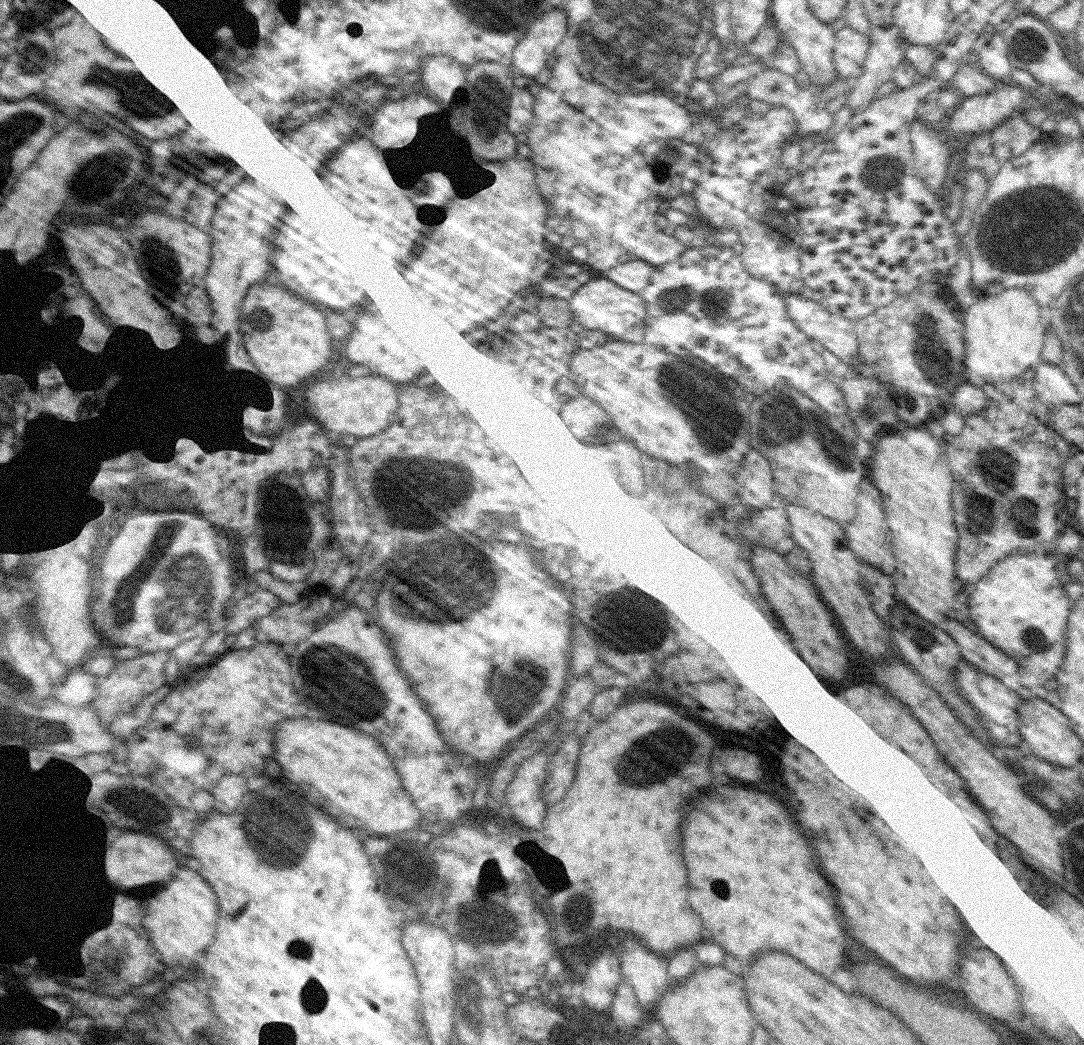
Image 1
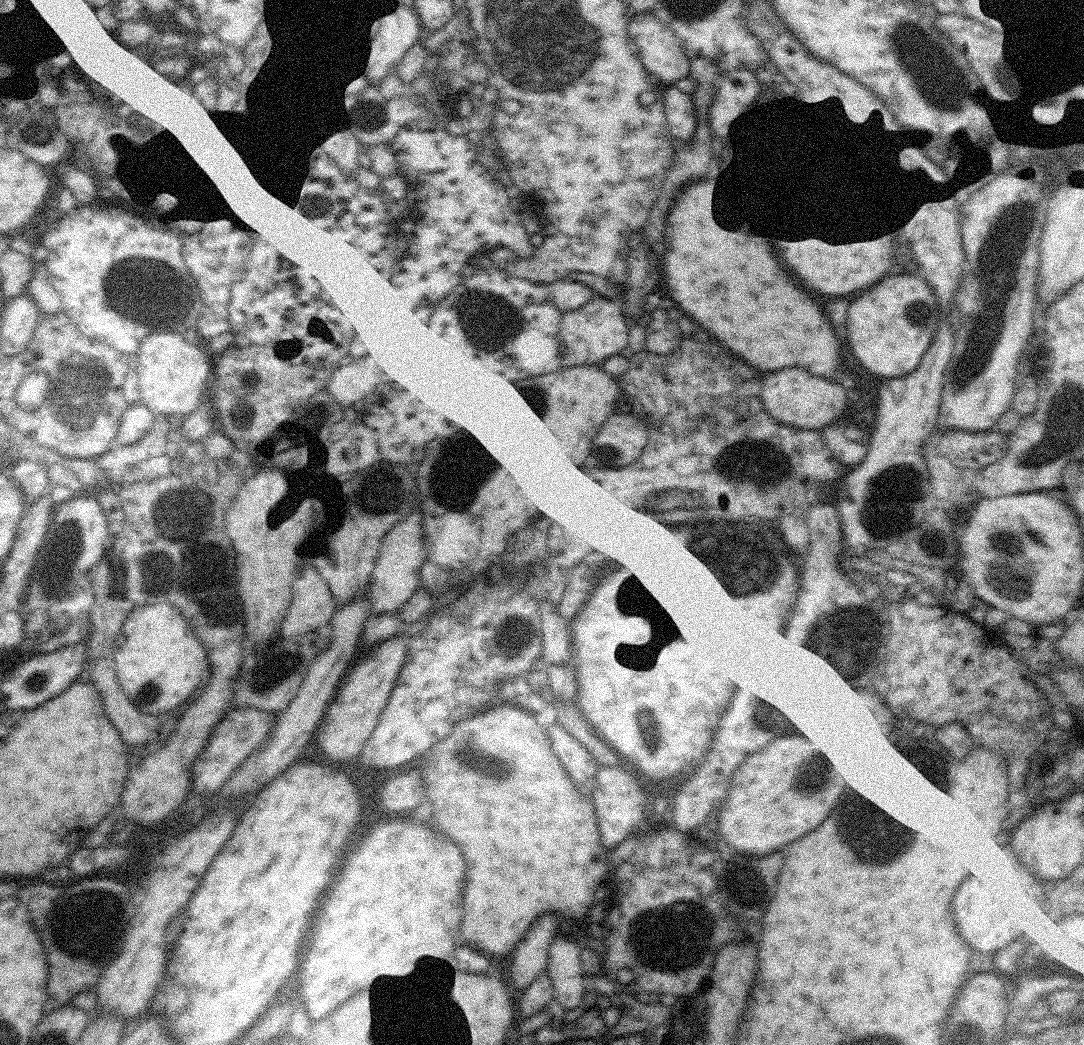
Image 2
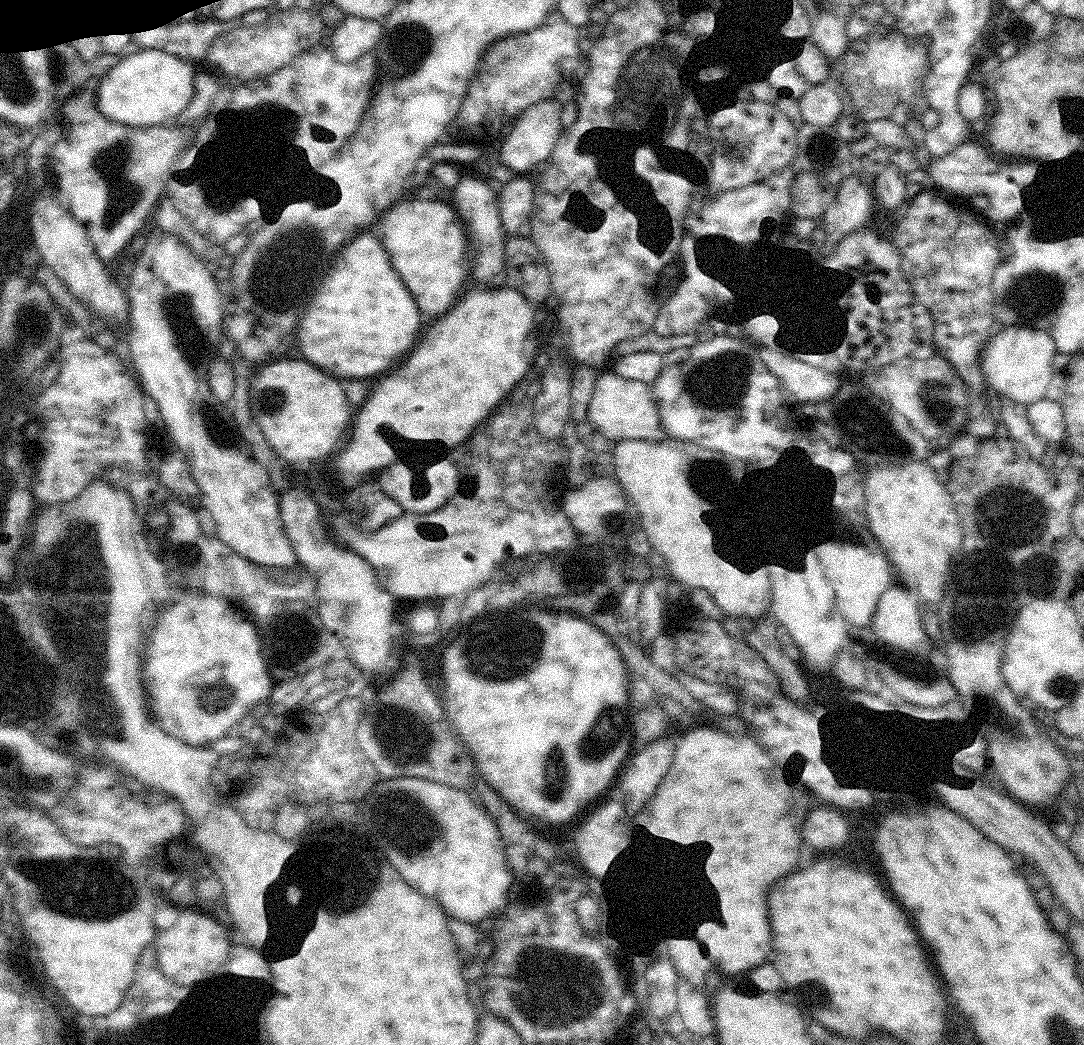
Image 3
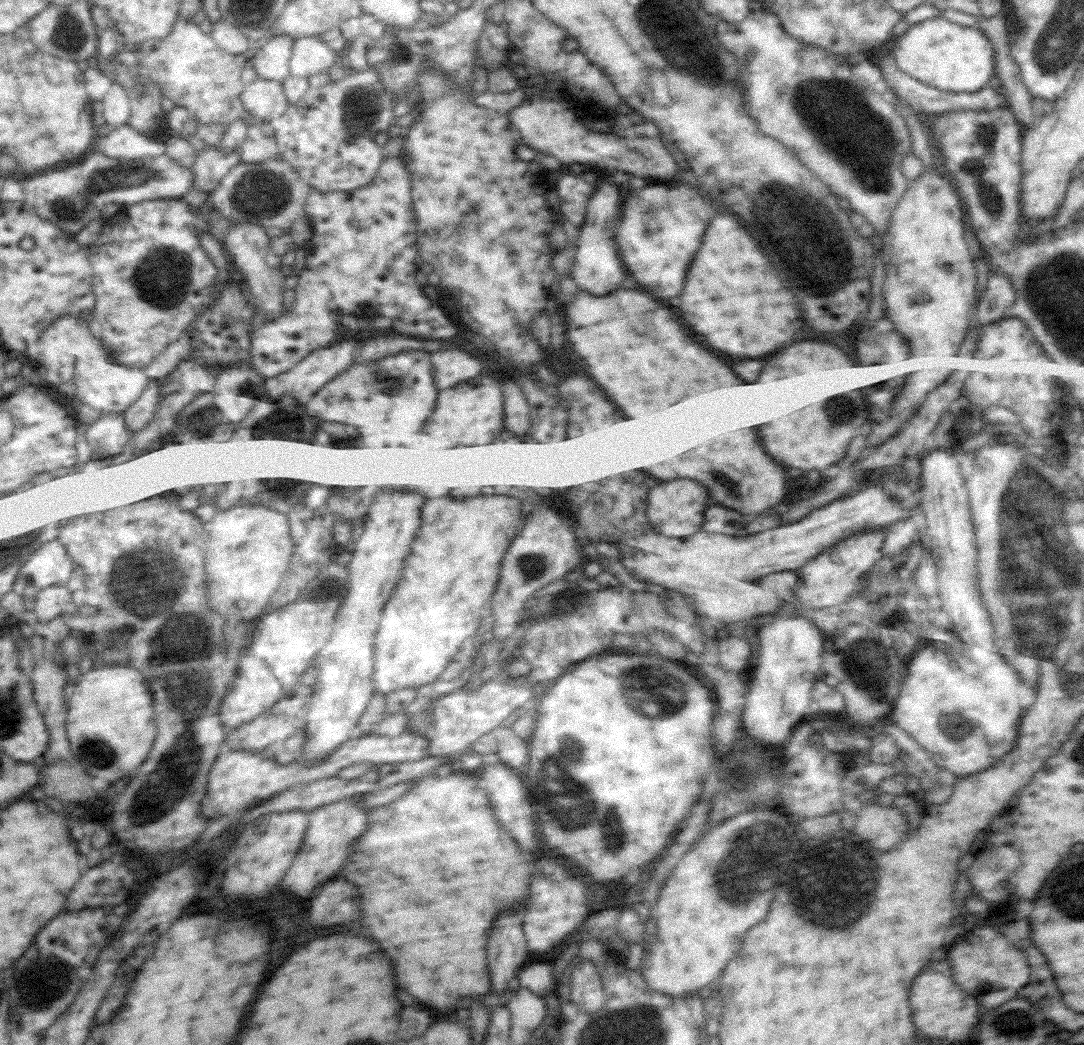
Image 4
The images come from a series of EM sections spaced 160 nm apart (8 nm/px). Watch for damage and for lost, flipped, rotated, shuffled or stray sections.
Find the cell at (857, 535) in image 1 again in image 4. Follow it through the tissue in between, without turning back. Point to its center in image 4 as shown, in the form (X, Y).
(255, 690)

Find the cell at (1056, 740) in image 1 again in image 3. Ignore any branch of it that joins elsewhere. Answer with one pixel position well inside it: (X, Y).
(1018, 546)

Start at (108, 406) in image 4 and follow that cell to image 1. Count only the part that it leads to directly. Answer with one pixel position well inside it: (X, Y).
(1003, 337)

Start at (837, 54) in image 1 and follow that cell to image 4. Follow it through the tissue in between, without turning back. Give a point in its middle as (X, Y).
(266, 100)

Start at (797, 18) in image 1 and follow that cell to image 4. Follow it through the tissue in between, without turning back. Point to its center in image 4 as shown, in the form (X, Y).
(310, 54)

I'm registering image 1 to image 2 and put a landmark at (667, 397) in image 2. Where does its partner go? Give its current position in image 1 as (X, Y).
(535, 377)

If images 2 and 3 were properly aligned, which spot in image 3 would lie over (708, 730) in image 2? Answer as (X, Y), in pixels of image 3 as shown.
(496, 770)

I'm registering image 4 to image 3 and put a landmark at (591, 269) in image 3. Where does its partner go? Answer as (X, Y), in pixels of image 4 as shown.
(498, 262)

